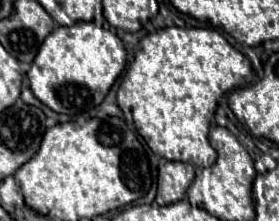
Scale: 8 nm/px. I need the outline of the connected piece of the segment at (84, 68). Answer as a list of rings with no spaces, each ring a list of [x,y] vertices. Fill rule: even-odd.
[[[79,21],[71,27],[57,27],[47,35],[27,77],[33,95],[49,109],[65,115],[81,115],[105,99],[126,64],[126,50],[117,35],[95,23]]]

